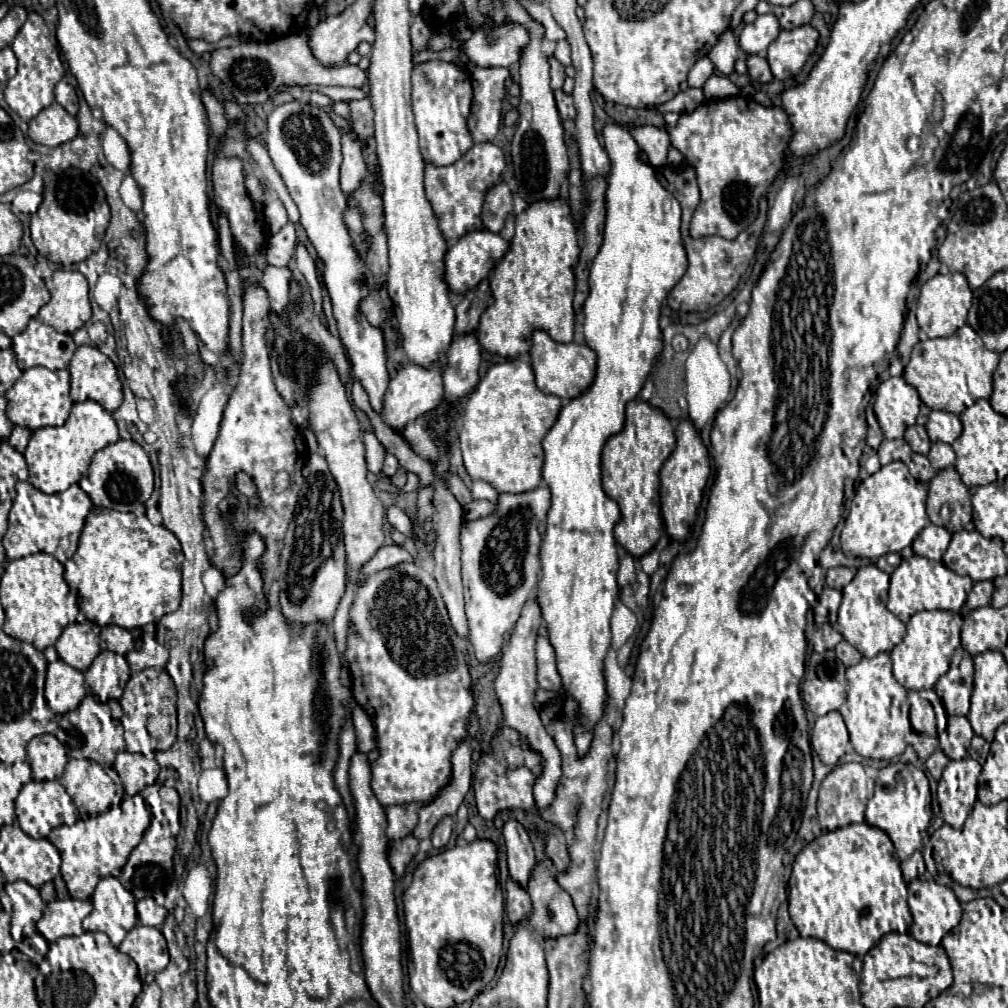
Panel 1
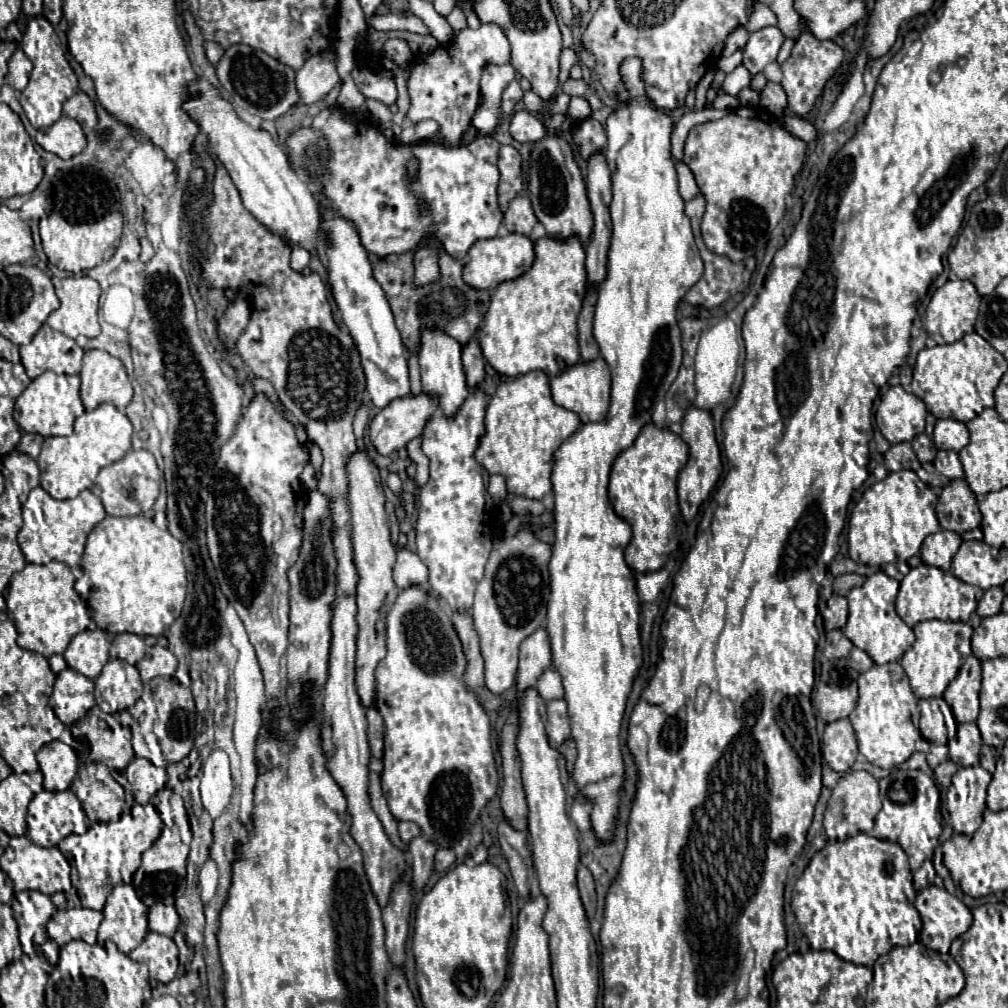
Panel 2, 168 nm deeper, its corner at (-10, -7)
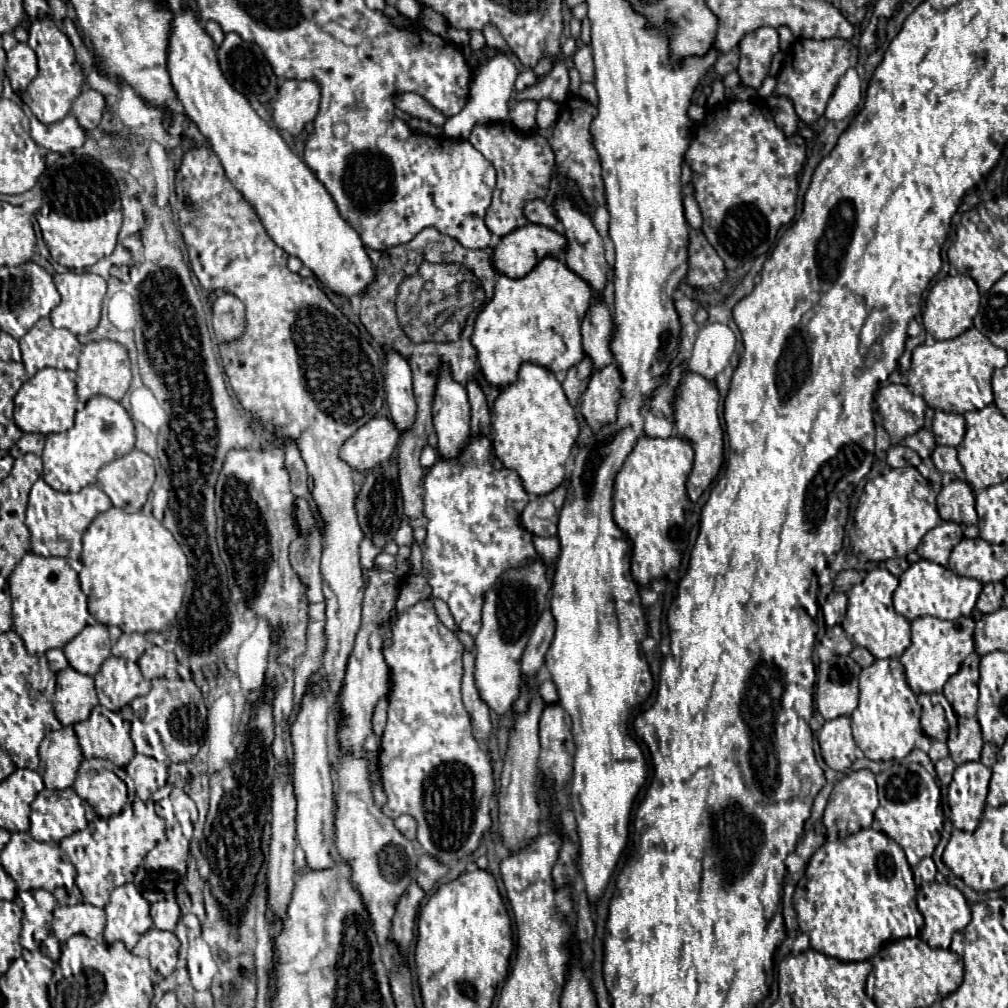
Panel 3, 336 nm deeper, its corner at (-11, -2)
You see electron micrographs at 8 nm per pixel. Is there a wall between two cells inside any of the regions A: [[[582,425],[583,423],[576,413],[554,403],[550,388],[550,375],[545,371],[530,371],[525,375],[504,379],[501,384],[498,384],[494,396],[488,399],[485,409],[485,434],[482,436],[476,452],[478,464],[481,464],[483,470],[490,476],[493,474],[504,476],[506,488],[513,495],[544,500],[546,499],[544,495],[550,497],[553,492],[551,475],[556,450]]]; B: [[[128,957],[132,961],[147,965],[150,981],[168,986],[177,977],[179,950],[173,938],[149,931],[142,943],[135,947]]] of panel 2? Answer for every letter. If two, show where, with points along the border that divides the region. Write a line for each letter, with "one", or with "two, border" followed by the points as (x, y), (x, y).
A: one
B: one

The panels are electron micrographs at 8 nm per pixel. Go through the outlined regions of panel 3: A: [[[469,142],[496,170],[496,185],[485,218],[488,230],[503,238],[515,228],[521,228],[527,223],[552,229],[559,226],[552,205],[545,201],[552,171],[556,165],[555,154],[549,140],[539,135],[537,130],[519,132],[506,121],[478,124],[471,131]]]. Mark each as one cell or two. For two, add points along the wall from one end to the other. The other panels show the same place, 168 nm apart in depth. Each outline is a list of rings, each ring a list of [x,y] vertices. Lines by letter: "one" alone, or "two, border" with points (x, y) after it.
A: two, border (544, 200), (542, 198), (530, 199), (522, 207), (522, 212), (528, 222)

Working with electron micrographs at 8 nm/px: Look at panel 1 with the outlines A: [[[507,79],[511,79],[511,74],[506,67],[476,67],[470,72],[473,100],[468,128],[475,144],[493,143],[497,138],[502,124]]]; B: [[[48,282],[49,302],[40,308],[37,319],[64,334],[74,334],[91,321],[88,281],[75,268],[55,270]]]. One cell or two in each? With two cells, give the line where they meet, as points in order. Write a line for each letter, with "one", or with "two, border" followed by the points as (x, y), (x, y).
A: one
B: one

